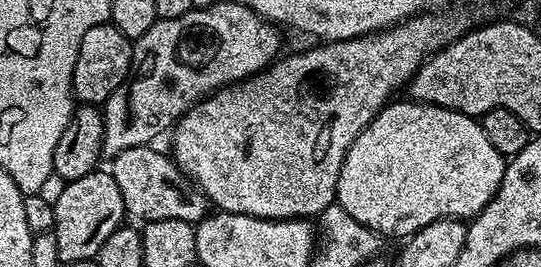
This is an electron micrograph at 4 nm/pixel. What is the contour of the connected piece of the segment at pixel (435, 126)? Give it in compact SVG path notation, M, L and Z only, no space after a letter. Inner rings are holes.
M388 102L380 109L370 125L359 134L357 141L353 141L337 177L335 199L341 209L345 209L353 221L361 221L361 225L373 229L381 237L410 237L438 219L474 219L481 209L485 209L485 205L489 205L492 197L500 194L507 168L504 156L499 155L489 137L485 137L482 122L460 111L432 103L395 102Z

